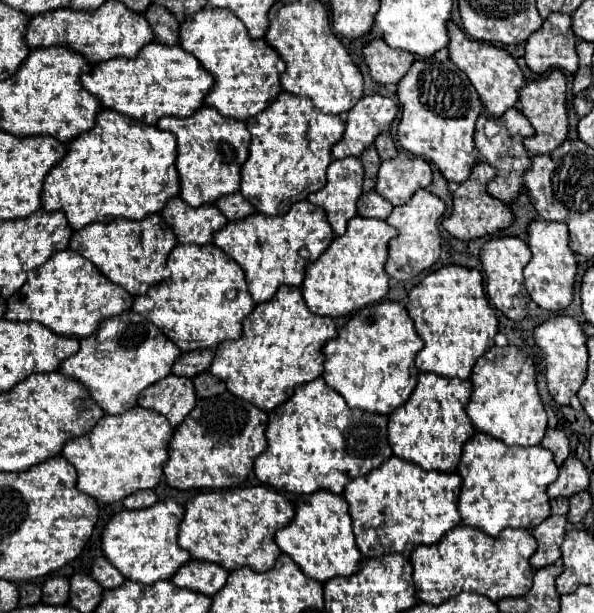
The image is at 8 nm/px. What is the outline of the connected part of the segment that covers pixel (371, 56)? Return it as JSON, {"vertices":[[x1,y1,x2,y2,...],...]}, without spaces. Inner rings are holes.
{"vertices":[[373,38,363,46,363,60,375,82,397,84,413,64,415,56,411,52,387,46,381,38]]}

